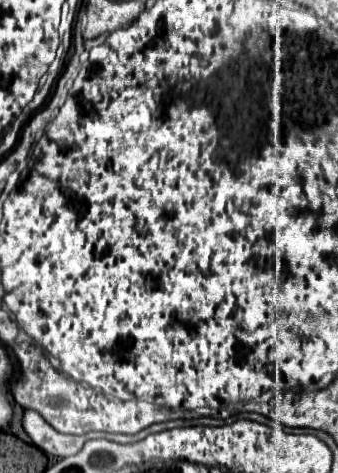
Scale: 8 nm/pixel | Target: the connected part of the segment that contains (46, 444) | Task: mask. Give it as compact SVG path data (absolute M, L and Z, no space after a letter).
M31 409L23 413L23 429L41 451L55 457L75 455L83 447L83 443L89 441L87 435L63 435L55 431L53 427L47 425L47 421L37 411Z

